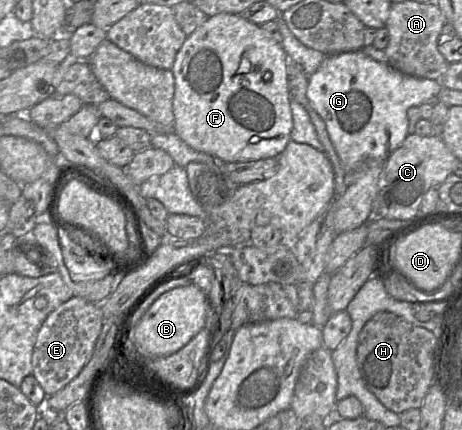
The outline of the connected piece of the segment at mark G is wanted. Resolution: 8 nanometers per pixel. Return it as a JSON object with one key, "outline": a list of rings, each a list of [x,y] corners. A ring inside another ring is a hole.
{"outline":[[[362,50],[327,55],[315,73],[309,76],[307,98],[325,122],[331,142],[346,170],[367,163],[384,163],[408,135],[407,110],[412,106],[435,102],[443,85],[439,80],[418,78],[378,62]]]}

